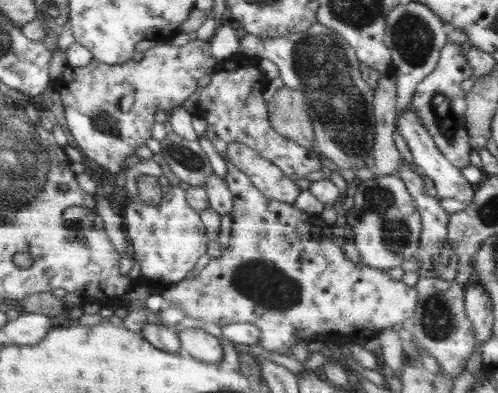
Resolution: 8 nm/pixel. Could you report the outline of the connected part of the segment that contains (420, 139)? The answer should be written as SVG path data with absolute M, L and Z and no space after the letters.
M411 106L407 108L397 117L397 130L406 141L407 147L410 149L413 161L425 172L426 176L432 178L434 188L436 188L436 199L446 212L452 215L456 212L461 212L470 205L473 200L476 185L471 182L471 174L465 173L459 168L456 168L437 148L430 134L421 120L417 117L415 110Z

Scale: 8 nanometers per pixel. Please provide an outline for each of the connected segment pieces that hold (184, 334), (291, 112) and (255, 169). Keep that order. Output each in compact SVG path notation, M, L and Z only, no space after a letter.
M192 327L180 331L178 334L182 350L186 350L191 357L207 363L222 361L222 345L218 338L206 330Z
M287 86L278 89L267 101L267 107L271 127L278 134L309 150L315 146L312 119L304 95L298 89Z
M230 143L227 159L233 169L242 171L266 199L290 204L296 201L300 187L294 184L294 179L285 176L275 164L254 149L242 143Z

